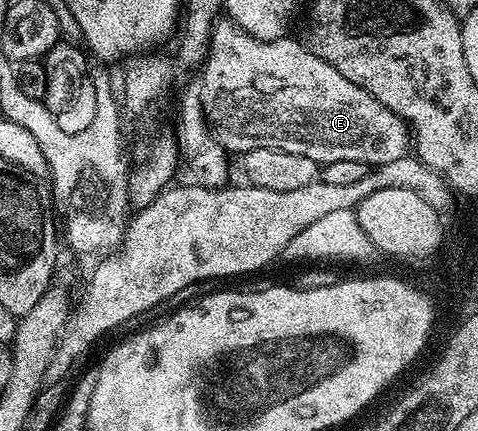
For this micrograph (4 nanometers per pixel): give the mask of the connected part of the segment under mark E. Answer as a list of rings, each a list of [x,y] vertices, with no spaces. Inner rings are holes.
[[[219,20],[213,26],[209,54],[199,79],[203,86],[202,108],[206,124],[219,145],[237,156],[244,156],[255,148],[275,148],[307,156],[318,164],[355,160],[372,168],[391,164],[391,160],[399,160],[410,153],[411,131],[403,119],[379,104],[363,86],[351,84],[343,72],[335,72],[331,64],[319,60],[304,41],[297,39],[296,42],[292,36],[264,42],[234,26],[232,21]]]

